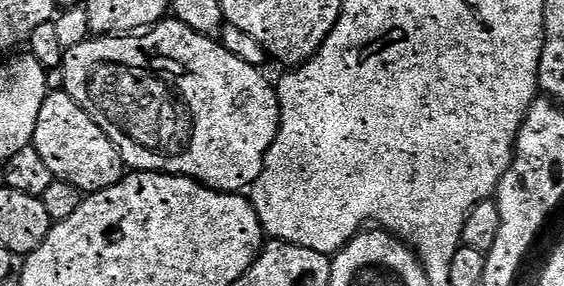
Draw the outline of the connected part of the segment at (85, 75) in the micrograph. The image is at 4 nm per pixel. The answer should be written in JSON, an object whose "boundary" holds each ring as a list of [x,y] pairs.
{"boundary":[[[165,19],[159,25],[149,28],[147,31],[141,32],[139,35],[96,35],[87,41],[78,43],[78,47],[67,50],[64,55],[63,63],[64,71],[64,88],[63,92],[70,95],[70,99],[74,99],[74,103],[78,103],[78,107],[82,107],[82,111],[86,111],[86,115],[90,115],[90,119],[94,119],[94,123],[98,123],[98,127],[102,127],[102,131],[114,143],[116,150],[120,152],[121,159],[124,160],[125,166],[129,170],[139,171],[142,173],[174,173],[177,177],[192,177],[195,181],[200,181],[203,185],[209,185],[212,189],[218,189],[221,193],[240,193],[247,190],[258,179],[258,175],[264,170],[264,160],[268,154],[268,148],[274,143],[274,139],[280,130],[280,100],[276,94],[275,84],[270,80],[267,81],[263,77],[261,70],[257,66],[246,63],[242,59],[238,59],[238,55],[230,55],[230,51],[226,51],[226,47],[219,40],[211,37],[203,37],[198,31],[194,31],[190,27],[186,27],[186,23],[182,23],[179,19]]]}

